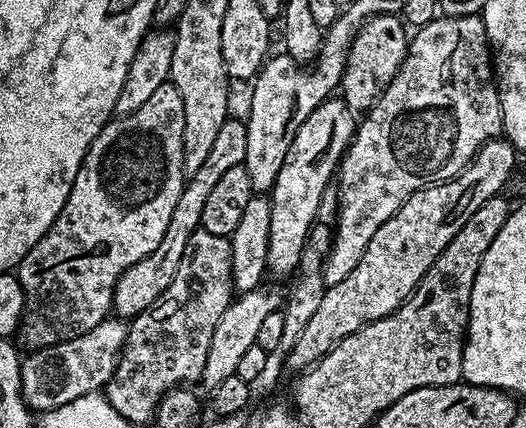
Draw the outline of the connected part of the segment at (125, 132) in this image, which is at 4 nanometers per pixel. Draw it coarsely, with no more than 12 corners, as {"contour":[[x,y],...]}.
{"contour":[[169,82],[94,138],[18,265],[25,349],[109,319],[186,183]]}

